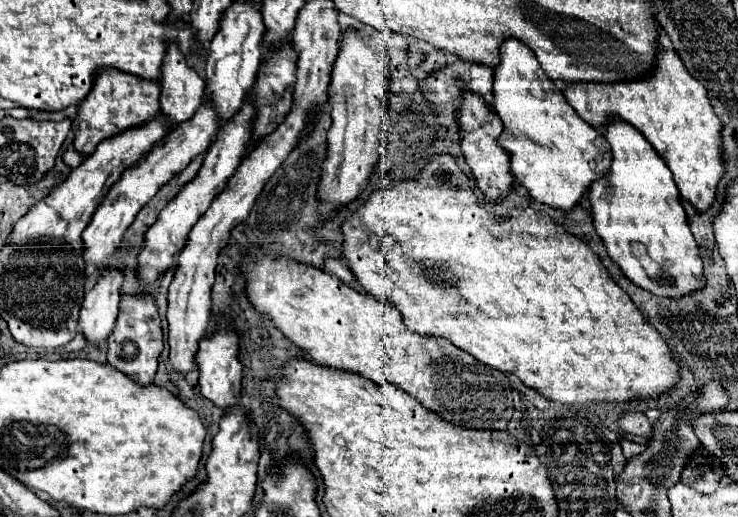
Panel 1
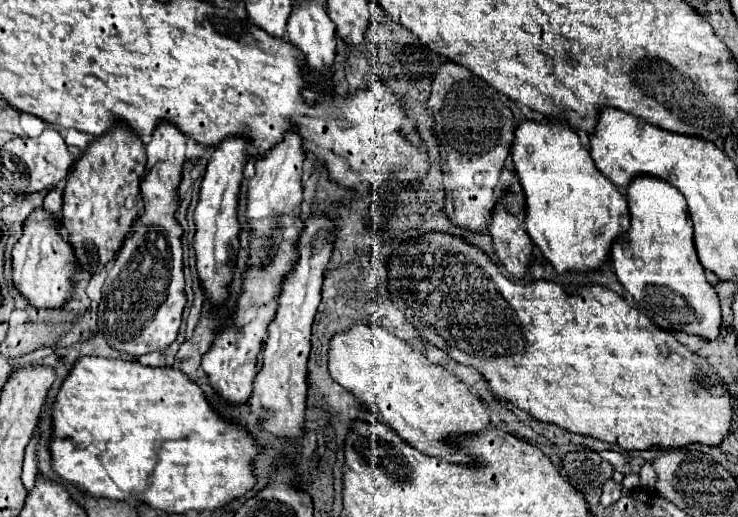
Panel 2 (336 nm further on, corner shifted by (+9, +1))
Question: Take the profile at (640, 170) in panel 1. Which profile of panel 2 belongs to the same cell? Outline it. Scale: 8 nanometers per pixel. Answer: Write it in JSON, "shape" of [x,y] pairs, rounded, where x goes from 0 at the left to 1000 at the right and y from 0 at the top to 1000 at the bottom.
{"shape":[[[859,340],[851,356],[848,383],[854,441],[829,472],[829,515],[837,545],[892,631],[970,654],[978,623],[976,584],[943,495],[938,426],[927,379],[900,348]]]}

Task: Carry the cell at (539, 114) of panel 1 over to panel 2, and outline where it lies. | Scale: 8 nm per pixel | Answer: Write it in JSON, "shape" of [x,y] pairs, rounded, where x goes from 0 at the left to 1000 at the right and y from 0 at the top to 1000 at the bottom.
{"shape":[[[710,232],[696,251],[691,286],[696,333],[713,375],[713,445],[732,476],[734,491],[748,507],[756,526],[808,522],[818,511],[827,472],[854,441],[854,414],[846,375],[805,321],[799,294],[789,282],[780,255],[767,232]]]}

